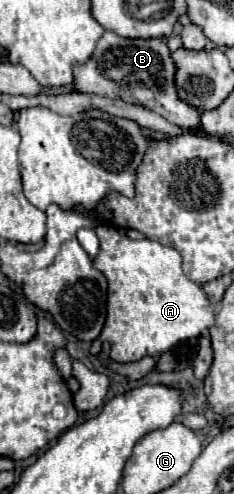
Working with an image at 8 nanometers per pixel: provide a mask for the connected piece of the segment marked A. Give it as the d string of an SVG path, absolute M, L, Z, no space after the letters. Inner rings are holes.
M96 225L100 237L100 253L94 259L94 267L102 271L108 279L108 317L100 339L112 345L110 357L114 361L138 361L146 355L160 355L172 349L176 343L202 335L214 325L214 311L206 299L200 285L192 283L182 271L182 255L172 247L164 247L158 241L142 239L134 241L130 237L118 235L110 225Z

